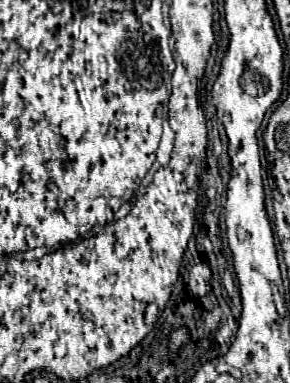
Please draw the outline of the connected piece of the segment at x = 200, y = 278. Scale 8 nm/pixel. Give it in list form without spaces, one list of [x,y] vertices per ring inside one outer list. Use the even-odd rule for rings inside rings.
[[[195,265],[189,271],[189,289],[195,299],[201,299],[211,291],[211,269],[207,265]]]

